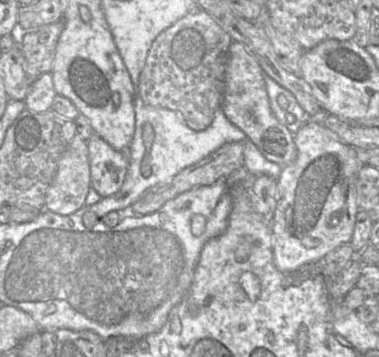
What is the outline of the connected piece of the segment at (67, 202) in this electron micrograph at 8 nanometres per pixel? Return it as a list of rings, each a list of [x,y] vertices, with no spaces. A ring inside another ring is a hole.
[[[76,134],[59,159],[45,197],[44,210],[70,215],[85,205],[90,188],[87,141]]]

